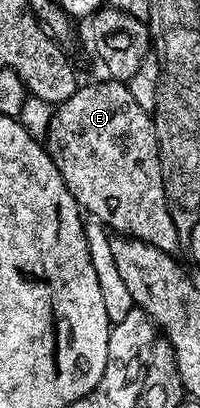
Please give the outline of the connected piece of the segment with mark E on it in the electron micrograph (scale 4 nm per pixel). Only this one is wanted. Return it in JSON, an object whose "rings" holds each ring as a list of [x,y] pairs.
{"rings":[[[109,78],[103,81],[103,84],[83,83],[72,98],[57,105],[44,137],[44,147],[54,159],[56,170],[60,170],[60,178],[64,178],[64,186],[68,186],[74,201],[87,213],[90,211],[93,219],[105,224],[111,233],[131,236],[165,252],[177,253],[180,233],[166,201],[154,117],[132,98],[123,81]]]}

